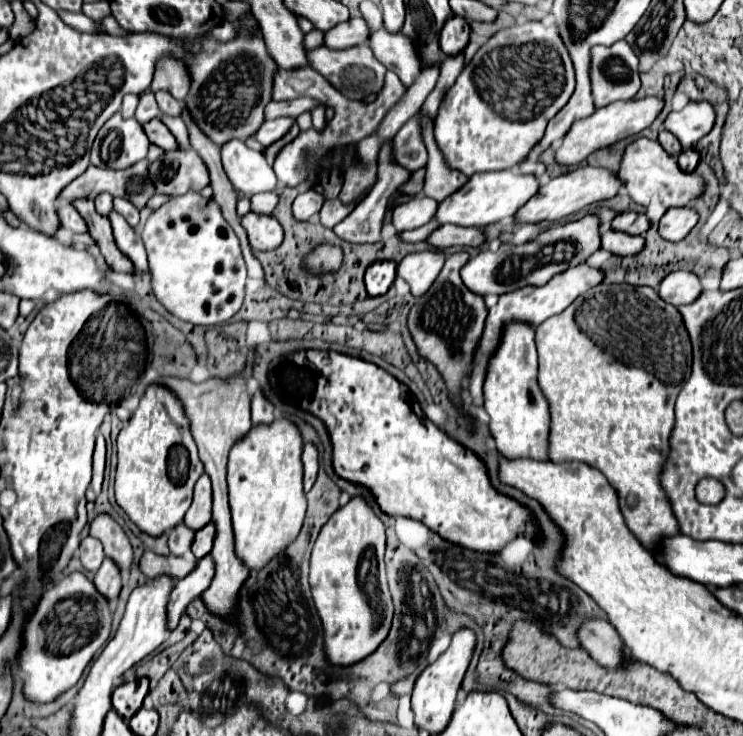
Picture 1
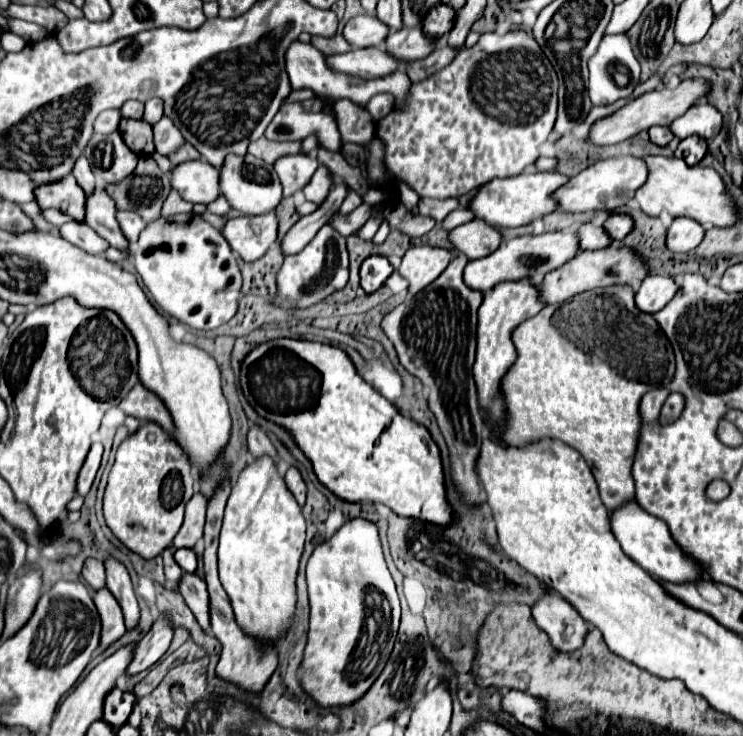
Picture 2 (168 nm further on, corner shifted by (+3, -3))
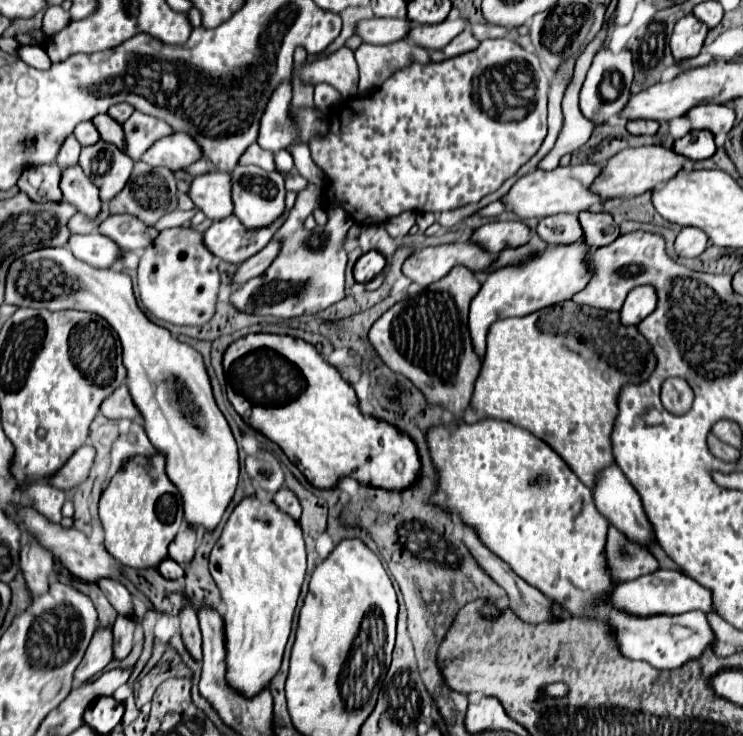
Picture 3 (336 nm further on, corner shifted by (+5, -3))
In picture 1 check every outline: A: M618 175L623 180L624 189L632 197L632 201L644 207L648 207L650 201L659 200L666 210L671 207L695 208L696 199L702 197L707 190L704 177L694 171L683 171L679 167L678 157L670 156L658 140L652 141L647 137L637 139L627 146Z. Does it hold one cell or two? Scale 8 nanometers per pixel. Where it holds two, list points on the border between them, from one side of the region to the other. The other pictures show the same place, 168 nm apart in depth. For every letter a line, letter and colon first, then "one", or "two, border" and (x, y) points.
A: one

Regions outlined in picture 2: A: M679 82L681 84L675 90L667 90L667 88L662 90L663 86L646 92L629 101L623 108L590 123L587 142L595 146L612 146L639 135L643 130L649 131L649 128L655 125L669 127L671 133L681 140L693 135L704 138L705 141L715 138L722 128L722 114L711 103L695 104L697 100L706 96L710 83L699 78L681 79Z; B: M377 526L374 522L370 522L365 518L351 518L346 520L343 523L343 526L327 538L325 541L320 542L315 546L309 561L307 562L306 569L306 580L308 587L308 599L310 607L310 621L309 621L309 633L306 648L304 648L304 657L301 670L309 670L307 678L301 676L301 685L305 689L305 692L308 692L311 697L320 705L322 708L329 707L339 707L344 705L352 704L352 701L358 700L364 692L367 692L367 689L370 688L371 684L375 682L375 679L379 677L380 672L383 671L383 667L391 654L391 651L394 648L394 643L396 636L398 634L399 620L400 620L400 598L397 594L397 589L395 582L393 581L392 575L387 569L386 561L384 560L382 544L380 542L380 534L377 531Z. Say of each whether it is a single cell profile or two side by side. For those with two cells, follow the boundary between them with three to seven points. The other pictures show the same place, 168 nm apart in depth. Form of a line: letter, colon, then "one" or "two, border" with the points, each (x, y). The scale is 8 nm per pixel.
A: two, border (695, 104), (691, 105), (667, 126)
B: one

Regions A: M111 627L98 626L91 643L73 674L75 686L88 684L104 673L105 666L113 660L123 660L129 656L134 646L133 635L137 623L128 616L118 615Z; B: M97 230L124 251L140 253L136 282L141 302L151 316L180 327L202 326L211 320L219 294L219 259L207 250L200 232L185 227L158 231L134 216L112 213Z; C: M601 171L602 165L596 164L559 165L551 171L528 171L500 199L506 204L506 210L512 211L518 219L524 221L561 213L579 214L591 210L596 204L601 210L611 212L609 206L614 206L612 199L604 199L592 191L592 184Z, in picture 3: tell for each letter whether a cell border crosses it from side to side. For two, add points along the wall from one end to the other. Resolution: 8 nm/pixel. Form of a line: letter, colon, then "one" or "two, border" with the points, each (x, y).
A: two, border (112, 627), (112, 643), (112, 658)
B: two, border (160, 231), (151, 242), (141, 253)
C: one

